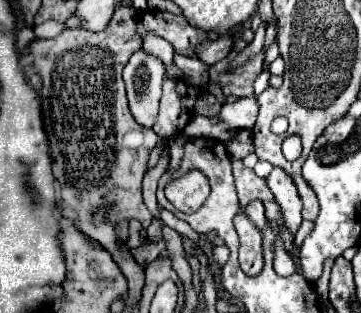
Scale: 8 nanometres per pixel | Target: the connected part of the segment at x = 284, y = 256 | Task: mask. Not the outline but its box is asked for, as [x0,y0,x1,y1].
[267,220,297,276]

